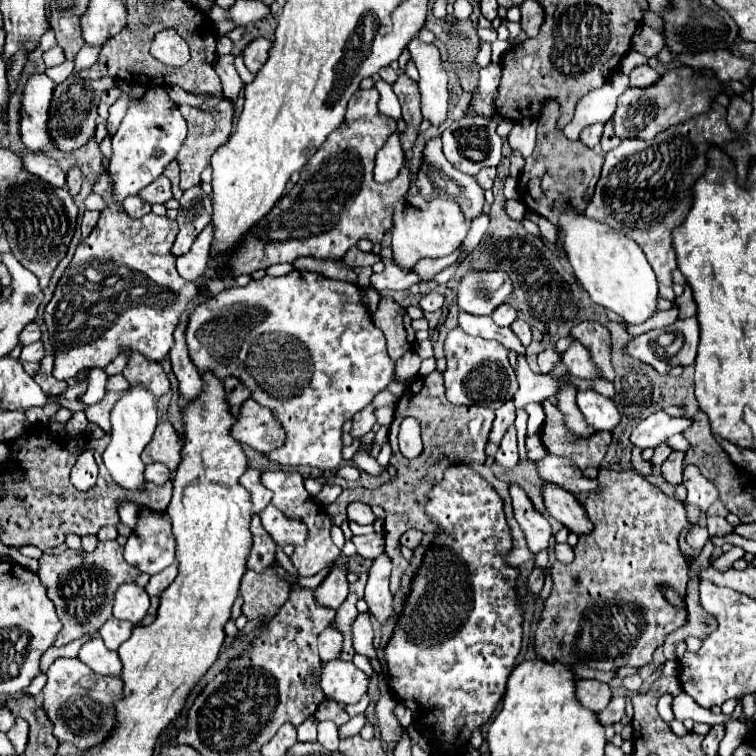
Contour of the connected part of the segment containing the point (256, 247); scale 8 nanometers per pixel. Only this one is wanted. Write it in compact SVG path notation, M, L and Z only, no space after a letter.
M375 88L369 90L357 90L353 98L349 100L347 114L343 124L331 132L331 136L325 140L325 144L307 160L307 164L301 170L301 178L297 184L279 198L279 204L271 208L271 212L243 236L243 244L239 244L239 252L235 256L227 258L231 264L231 276L239 274L251 274L255 270L265 270L271 264L277 262L293 262L299 256L315 256L315 258L343 258L345 252L355 246L361 238L369 238L373 244L383 238L387 230L391 230L391 208L407 194L411 178L407 166L401 170L401 174L387 184L375 184L373 182L373 160L375 152L381 150L381 146L387 142L387 138L395 132L397 122L389 116L383 116L377 108L379 92Z

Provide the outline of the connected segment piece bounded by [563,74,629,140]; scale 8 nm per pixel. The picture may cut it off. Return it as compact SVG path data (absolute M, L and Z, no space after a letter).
M613 74L607 80L607 84L585 94L577 104L573 120L563 128L563 134L569 140L579 140L579 132L585 126L597 122L605 124L613 116L617 98L627 90L627 86L629 86L629 78L625 74Z

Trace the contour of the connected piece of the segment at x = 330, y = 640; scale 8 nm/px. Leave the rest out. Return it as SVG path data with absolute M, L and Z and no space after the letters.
M327 628L323 630L323 634L319 636L319 656L323 662L329 662L333 658L339 656L341 652L341 644L343 644L343 634L335 628Z

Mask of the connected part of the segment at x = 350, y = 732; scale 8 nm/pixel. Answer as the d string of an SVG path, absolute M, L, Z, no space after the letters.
M365 712L352 717L349 722L339 727L339 738L344 740L359 734L361 729L365 726L366 719L367 716Z

